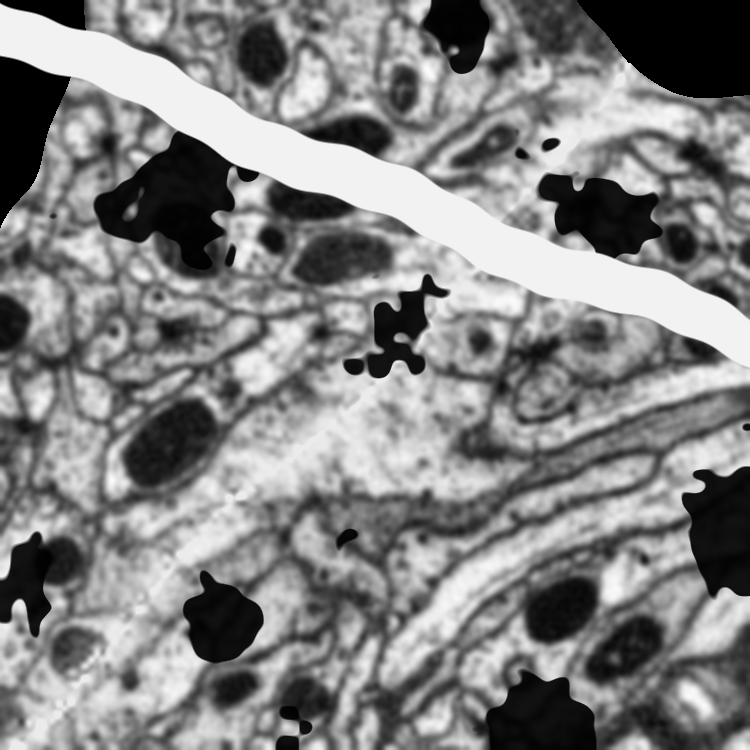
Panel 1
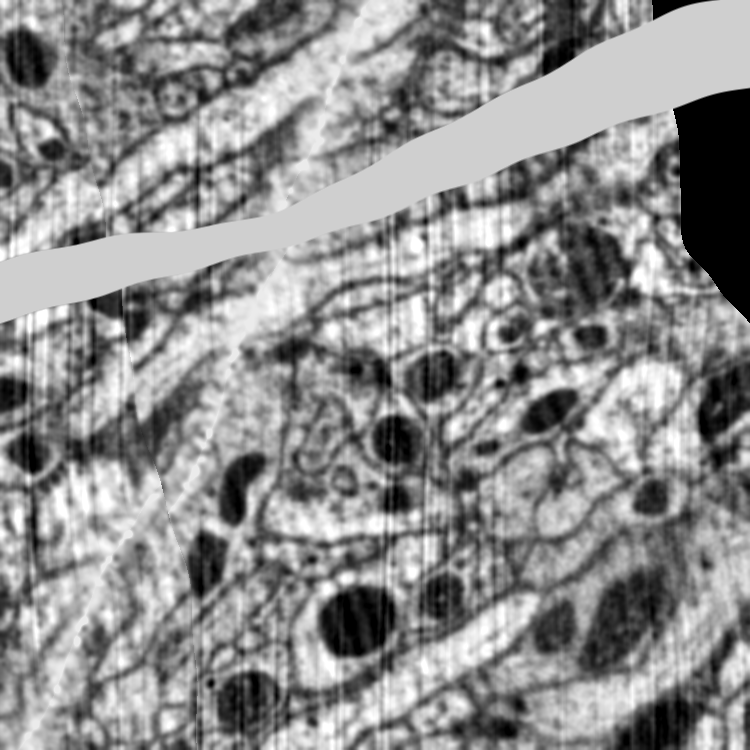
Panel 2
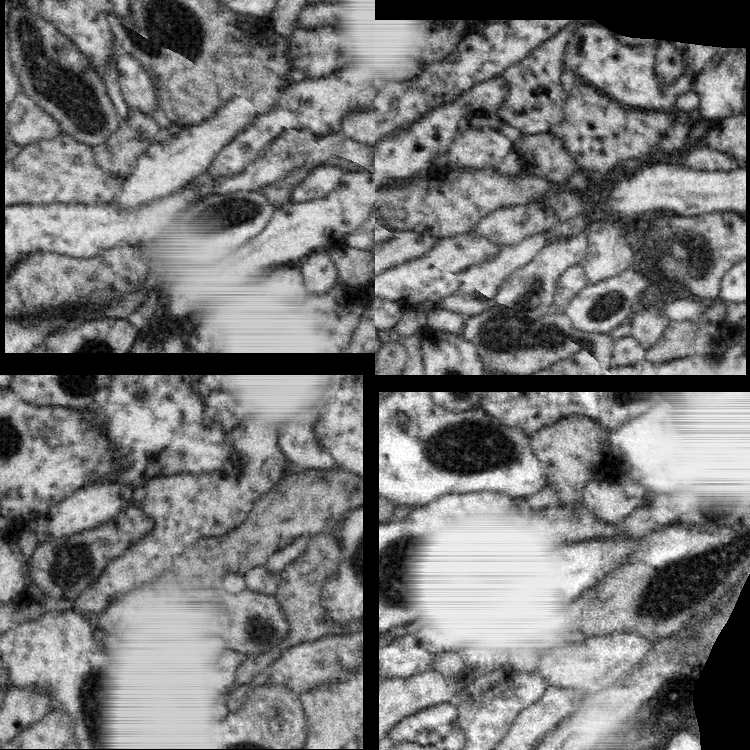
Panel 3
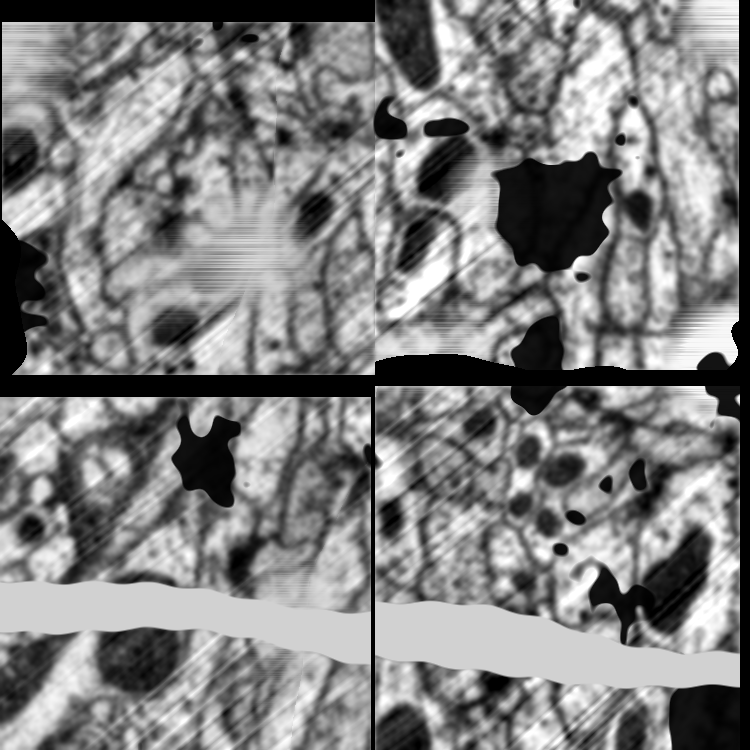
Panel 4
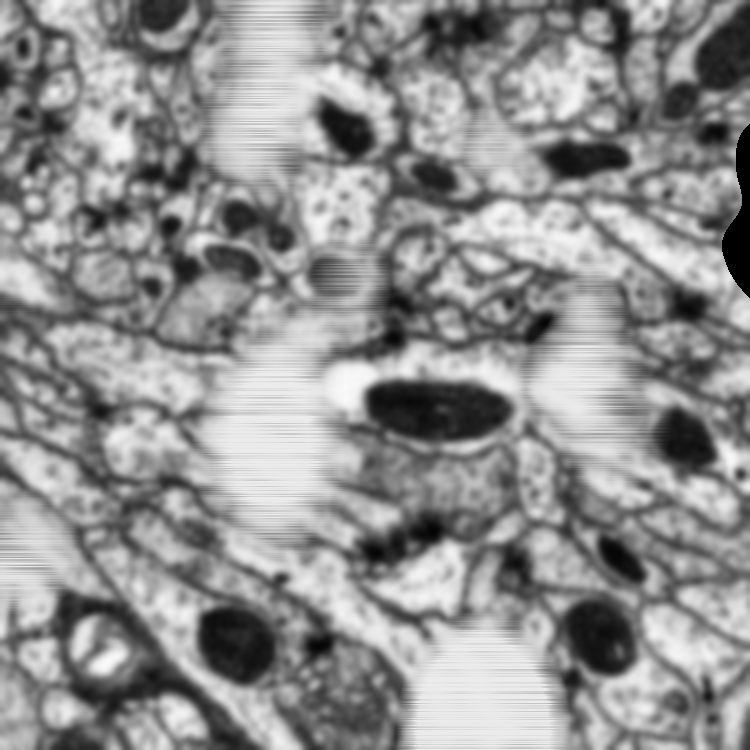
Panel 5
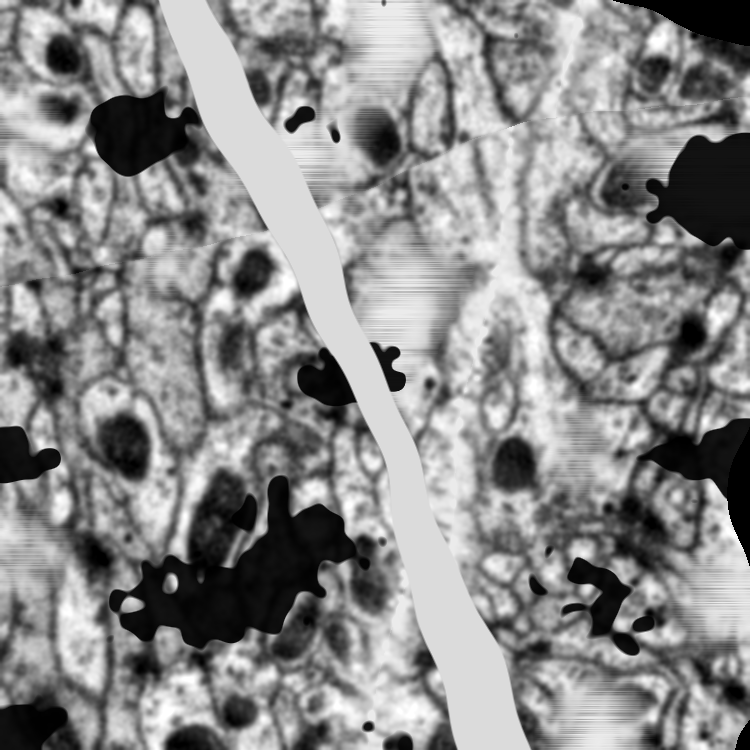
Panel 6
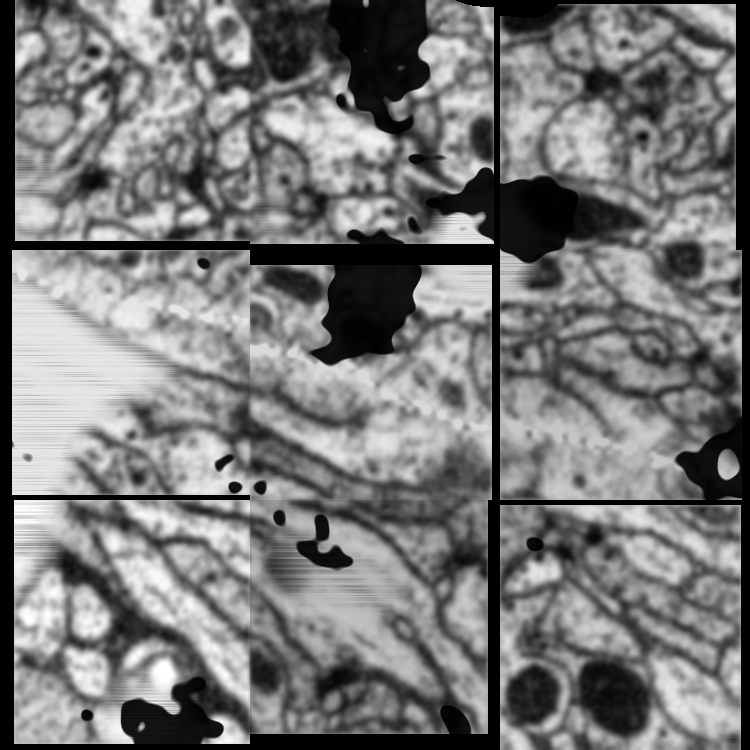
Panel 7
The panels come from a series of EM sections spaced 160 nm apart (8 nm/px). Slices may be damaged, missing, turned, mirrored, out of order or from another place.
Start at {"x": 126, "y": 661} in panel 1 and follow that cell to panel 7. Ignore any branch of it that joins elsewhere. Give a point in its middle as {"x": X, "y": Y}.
{"x": 650, "y": 629}

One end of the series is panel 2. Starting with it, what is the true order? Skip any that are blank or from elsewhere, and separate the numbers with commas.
2, 3, 6, 4, 5, 7, 1

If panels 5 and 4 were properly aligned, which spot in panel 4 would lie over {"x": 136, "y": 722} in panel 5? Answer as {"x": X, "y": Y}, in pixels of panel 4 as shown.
{"x": 51, "y": 521}

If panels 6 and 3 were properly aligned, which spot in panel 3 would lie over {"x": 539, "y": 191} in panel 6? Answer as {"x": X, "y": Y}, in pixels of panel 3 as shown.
{"x": 97, "y": 183}

